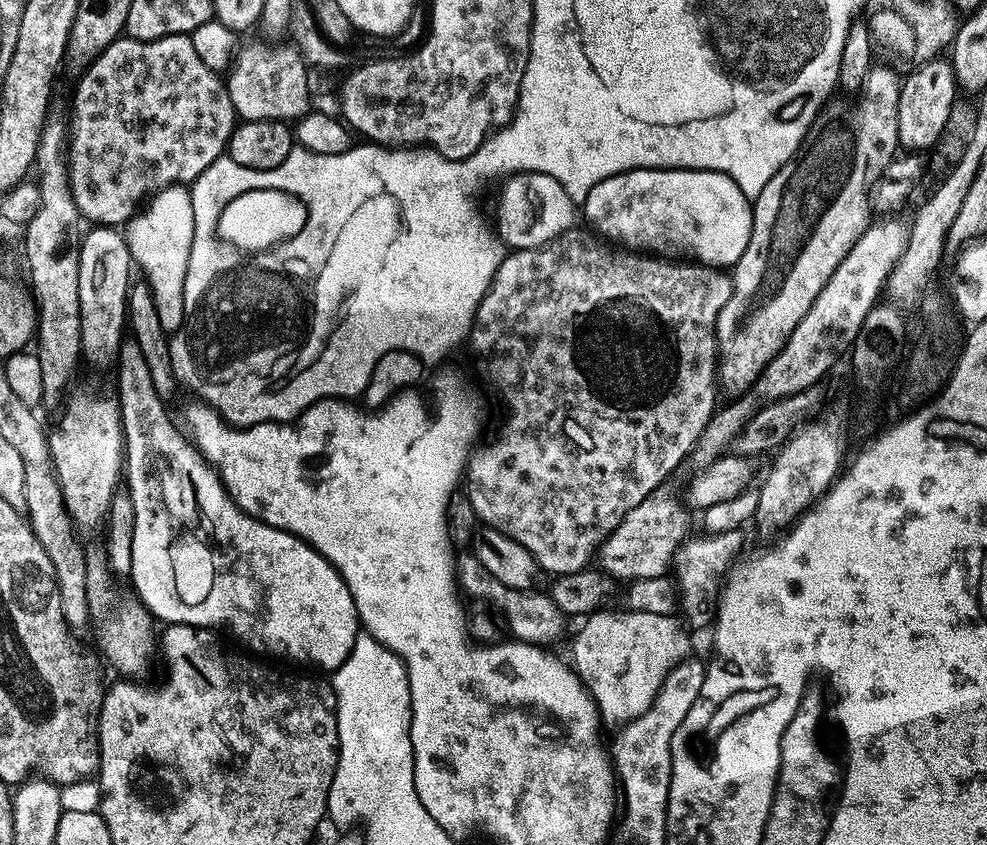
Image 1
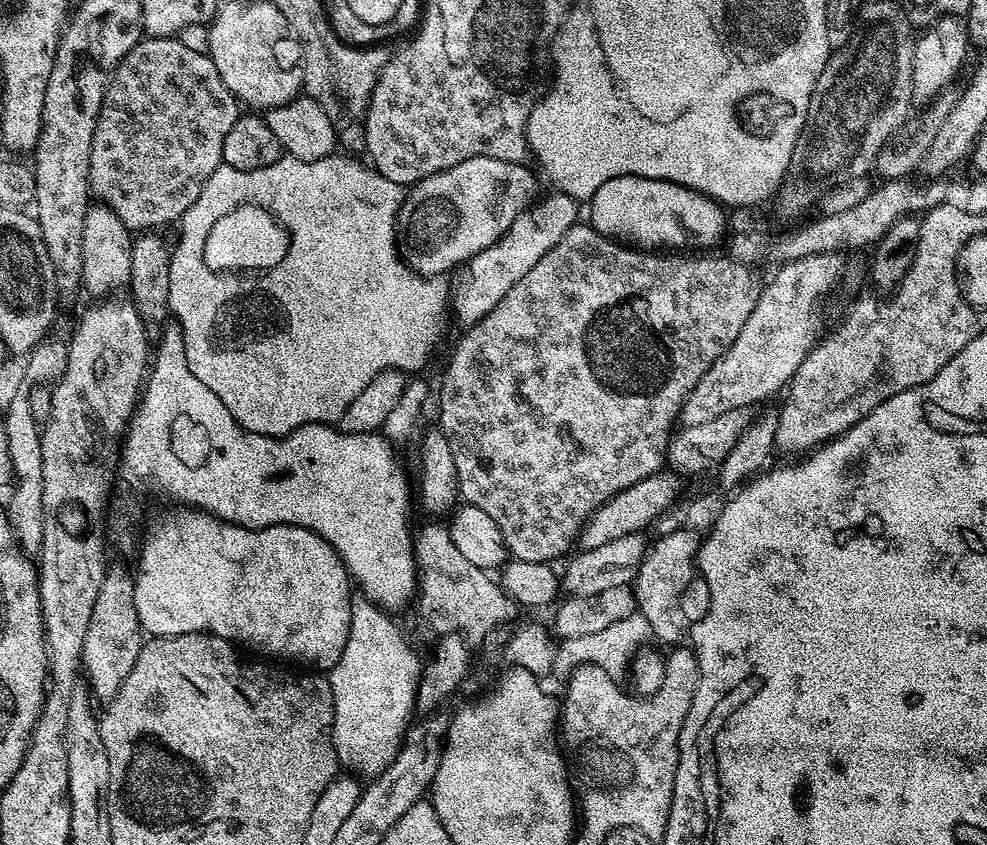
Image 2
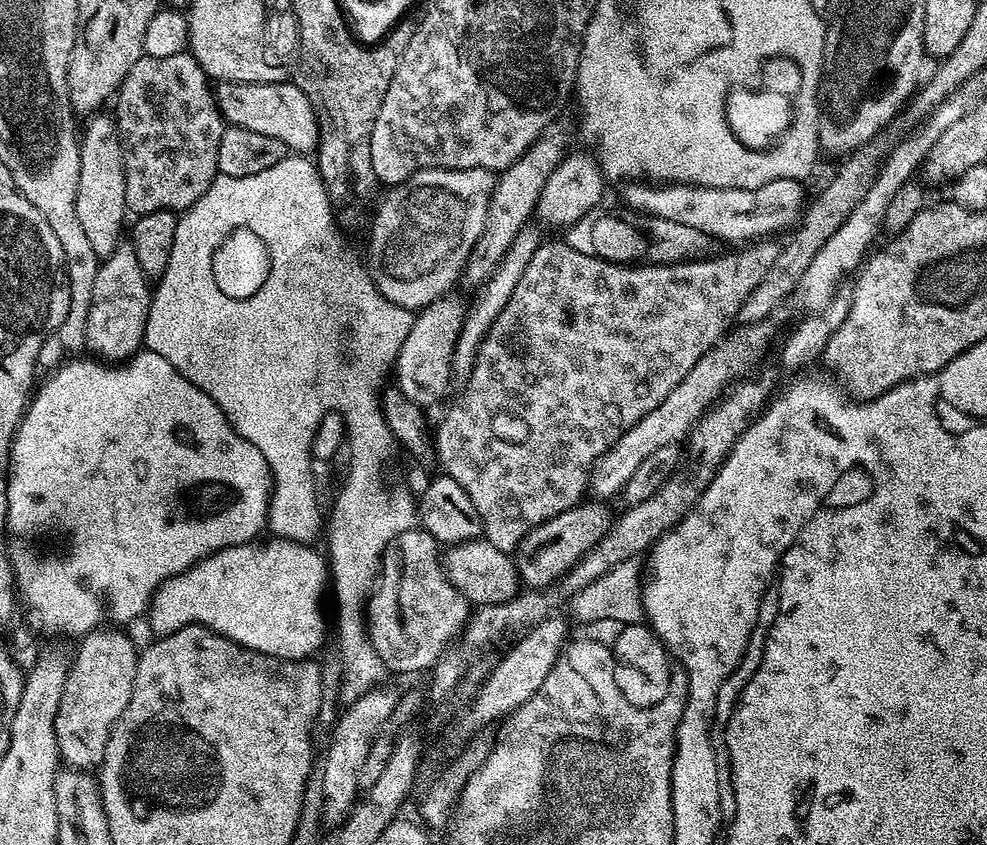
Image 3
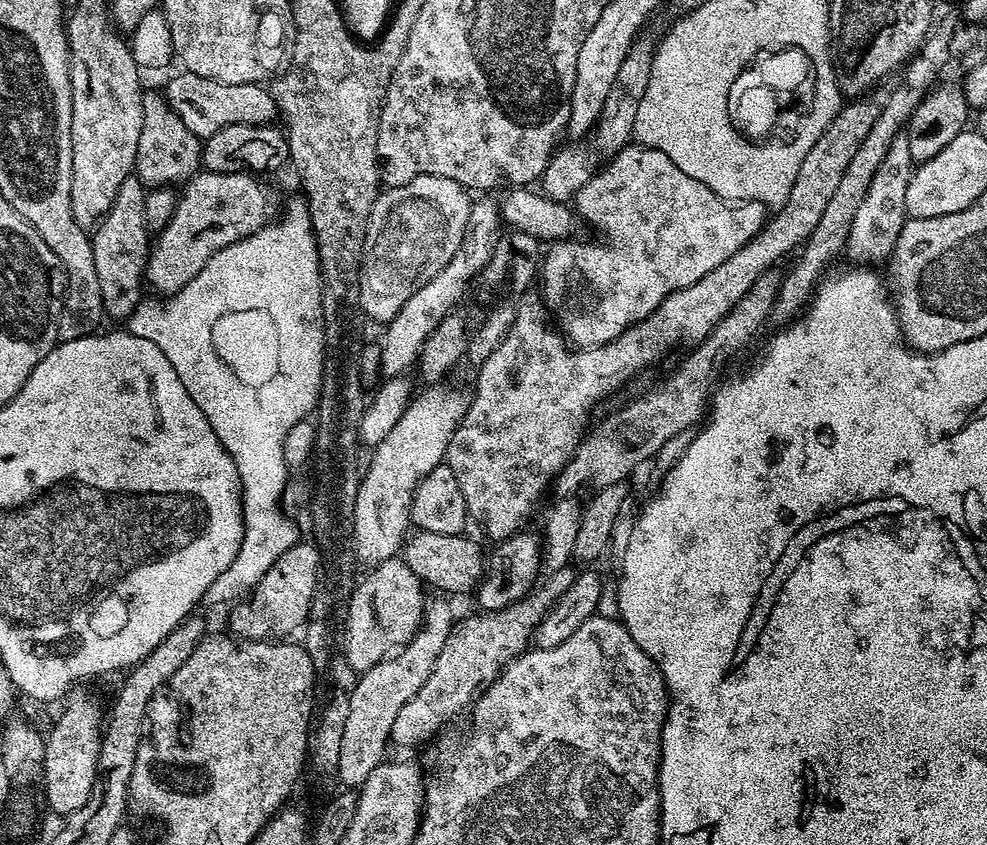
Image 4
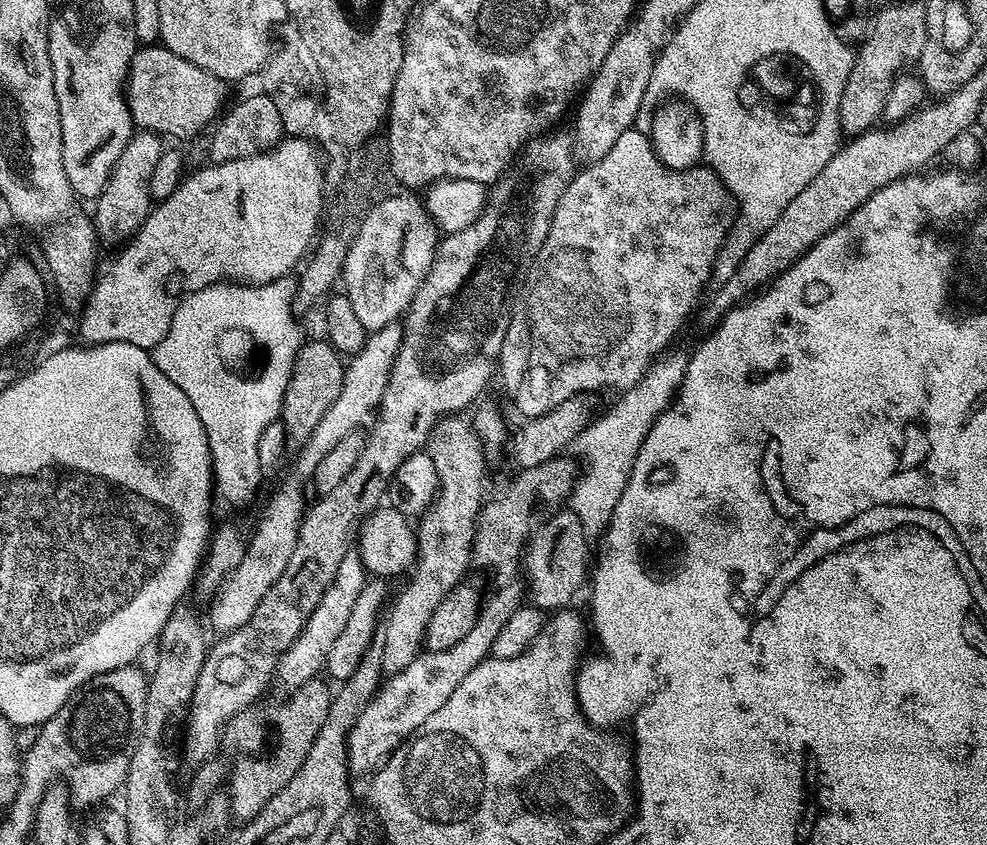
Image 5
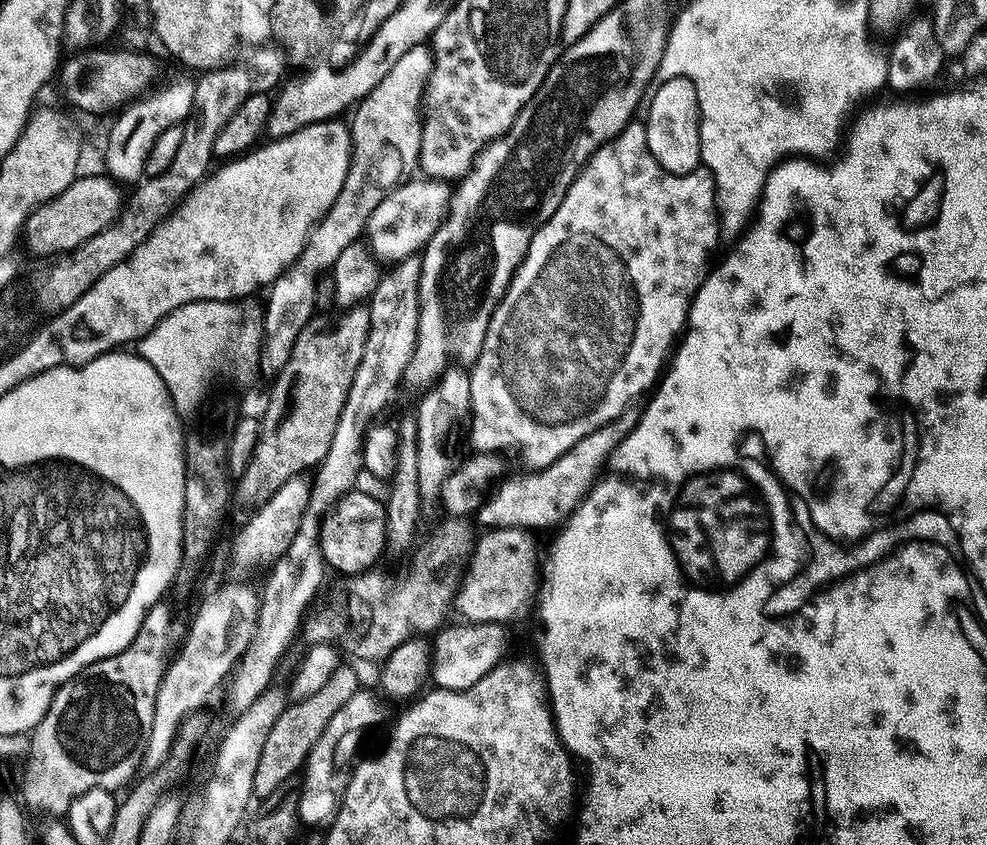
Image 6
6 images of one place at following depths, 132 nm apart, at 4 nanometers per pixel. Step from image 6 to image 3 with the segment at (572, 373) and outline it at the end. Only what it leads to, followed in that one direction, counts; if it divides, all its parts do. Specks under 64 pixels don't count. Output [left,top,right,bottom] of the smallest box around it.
[624,180,805,246]

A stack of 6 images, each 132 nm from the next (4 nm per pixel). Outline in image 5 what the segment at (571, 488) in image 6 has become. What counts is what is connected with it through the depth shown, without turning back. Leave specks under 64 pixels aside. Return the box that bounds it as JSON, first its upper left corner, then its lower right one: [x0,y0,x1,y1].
[568,350,689,537]

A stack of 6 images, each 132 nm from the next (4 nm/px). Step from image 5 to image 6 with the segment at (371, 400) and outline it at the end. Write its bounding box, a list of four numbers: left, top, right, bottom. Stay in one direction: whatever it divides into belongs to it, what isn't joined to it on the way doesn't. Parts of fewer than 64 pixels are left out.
[143,584,261,770]

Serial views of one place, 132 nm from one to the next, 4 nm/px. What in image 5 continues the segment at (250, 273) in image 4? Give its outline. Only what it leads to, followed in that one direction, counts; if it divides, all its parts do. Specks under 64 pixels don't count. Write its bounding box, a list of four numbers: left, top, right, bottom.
[150,279,300,504]

